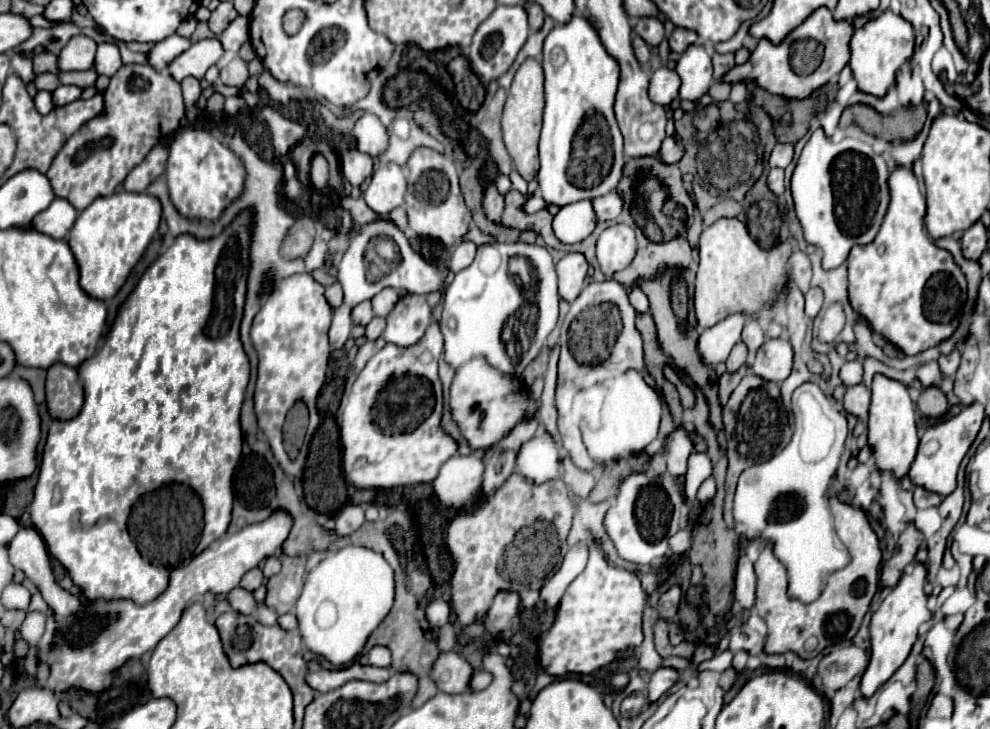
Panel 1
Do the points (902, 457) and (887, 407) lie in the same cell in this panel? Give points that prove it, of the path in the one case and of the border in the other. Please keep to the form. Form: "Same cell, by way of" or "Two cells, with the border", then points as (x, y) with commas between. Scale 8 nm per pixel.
Same cell, by way of (900, 457), (898, 423)

